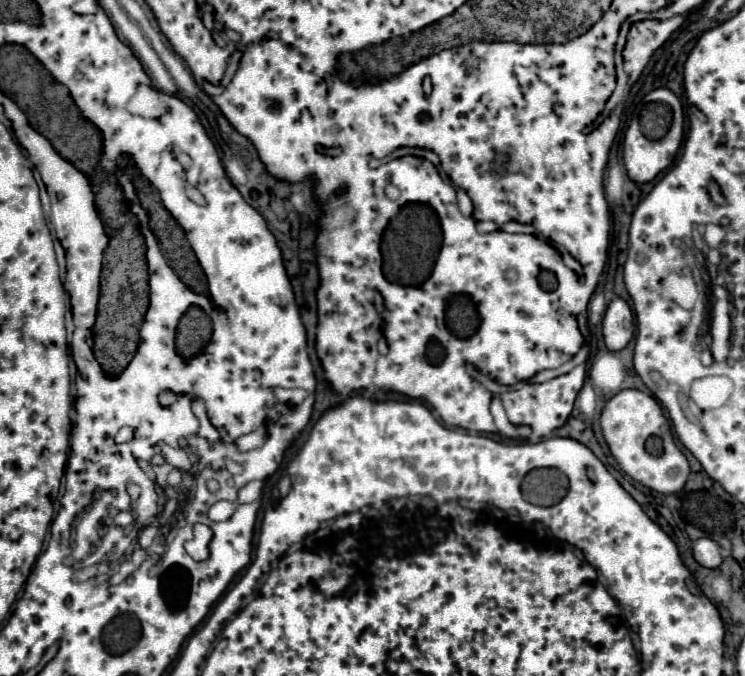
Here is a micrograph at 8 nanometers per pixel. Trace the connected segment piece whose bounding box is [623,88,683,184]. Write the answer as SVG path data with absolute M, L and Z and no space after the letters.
M657 88L657 90L649 92L649 96L661 96L661 102L665 102L665 104L671 106L671 110L673 110L673 122L671 122L671 128L669 128L667 136L663 136L661 140L649 140L640 131L638 118L634 117L631 120L623 140L623 162L625 162L629 178L633 182L637 182L637 184L651 182L661 170L665 170L673 162L673 158L677 156L677 150L681 146L681 140L683 140L683 106L681 106L679 98L671 90L667 90L667 88Z

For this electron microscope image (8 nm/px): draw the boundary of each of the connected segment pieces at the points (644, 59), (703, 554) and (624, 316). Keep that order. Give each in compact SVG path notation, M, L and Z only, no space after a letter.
M684 16L671 20L644 20L632 25L622 52L623 67L627 74L641 74L653 52L679 28Z
M699 538L695 544L693 544L693 556L695 560L705 566L705 568L717 568L721 562L723 562L723 556L721 556L721 548L717 542L713 542L711 538Z
M623 298L611 300L603 318L603 336L611 352L623 350L635 332L635 320L629 304Z

